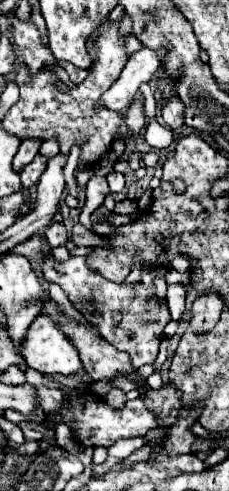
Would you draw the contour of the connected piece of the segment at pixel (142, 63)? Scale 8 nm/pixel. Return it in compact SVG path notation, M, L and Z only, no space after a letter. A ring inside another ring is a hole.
M143 46L141 50L137 50L129 58L129 64L123 68L117 82L101 96L101 106L107 106L115 112L127 110L127 106L135 100L139 86L149 82L157 74L161 66L161 52L165 52L165 48L151 50Z

